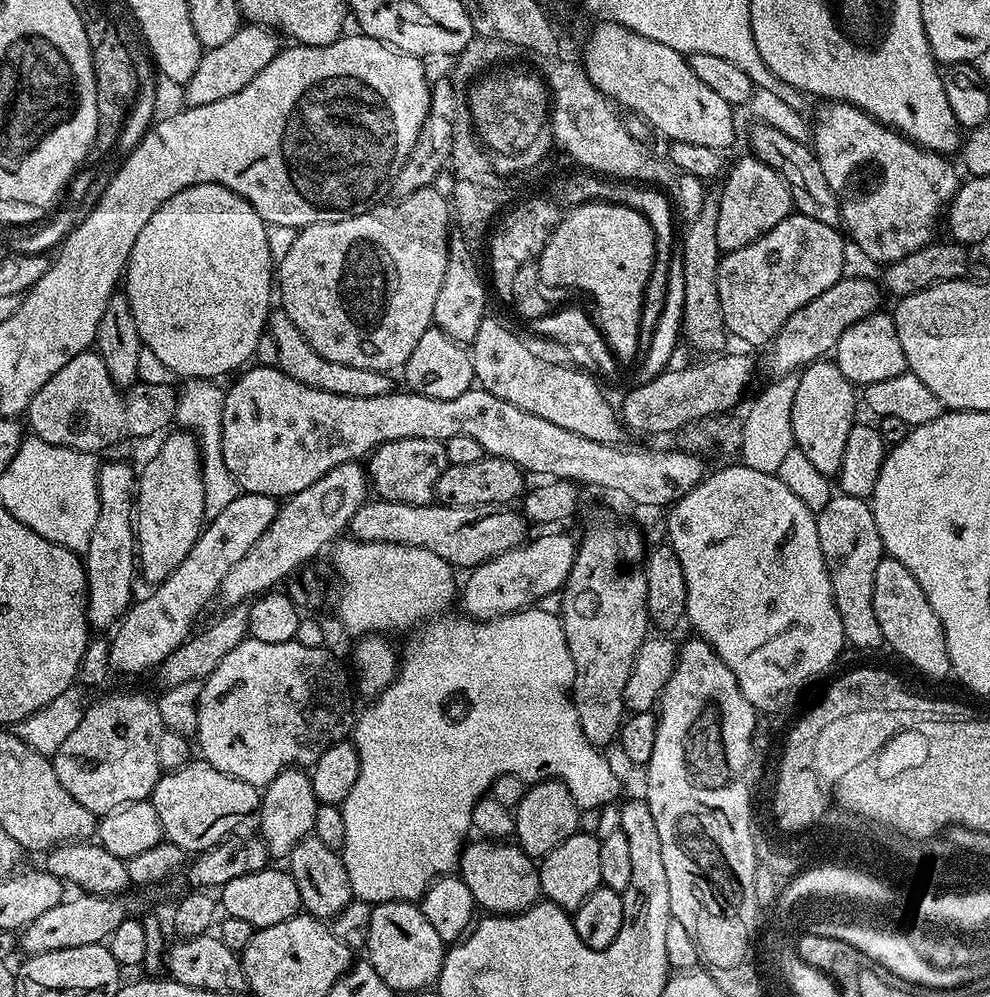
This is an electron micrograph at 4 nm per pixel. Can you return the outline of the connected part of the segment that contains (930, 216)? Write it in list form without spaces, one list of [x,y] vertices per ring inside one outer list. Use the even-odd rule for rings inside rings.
[[[824,102],[819,106],[816,125],[814,122],[810,128],[810,147],[818,162],[822,162],[826,182],[830,182],[830,190],[838,198],[842,228],[850,240],[852,235],[853,242],[880,266],[892,264],[931,243],[937,235],[936,223],[941,223],[948,203],[961,186],[961,177],[956,177],[957,165],[952,165],[947,155],[921,148],[893,128],[879,124],[852,104]]]

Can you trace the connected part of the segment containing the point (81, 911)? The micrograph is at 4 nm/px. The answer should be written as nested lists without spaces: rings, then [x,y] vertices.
[[[76,895],[78,896],[74,897],[73,900],[72,897],[66,898],[58,906],[53,906],[50,910],[46,910],[46,914],[41,914],[39,918],[34,918],[34,922],[30,922],[22,929],[18,944],[21,949],[25,948],[25,953],[35,954],[37,952],[49,952],[50,950],[66,950],[70,946],[104,944],[108,935],[114,930],[118,930],[118,926],[123,920],[129,919],[130,912],[128,912],[127,906],[123,904],[123,899],[113,898],[111,895]]]

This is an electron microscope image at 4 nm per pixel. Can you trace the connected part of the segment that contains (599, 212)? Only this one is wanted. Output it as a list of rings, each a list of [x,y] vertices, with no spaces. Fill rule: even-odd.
[[[589,202],[573,208],[557,224],[538,257],[542,280],[553,290],[577,288],[596,303],[594,319],[617,361],[638,356],[638,330],[644,287],[656,256],[654,234],[632,208],[621,204]]]

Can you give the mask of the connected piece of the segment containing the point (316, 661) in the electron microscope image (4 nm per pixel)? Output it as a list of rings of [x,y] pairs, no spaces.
[[[246,638],[222,662],[218,662],[218,670],[210,674],[207,680],[203,681],[200,689],[200,709],[198,710],[198,726],[196,727],[195,739],[200,739],[198,744],[199,755],[210,766],[222,770],[222,774],[230,774],[242,782],[250,782],[250,786],[258,789],[267,788],[274,778],[286,768],[298,768],[301,770],[311,769],[313,764],[318,762],[318,758],[330,746],[341,743],[349,735],[354,724],[354,711],[352,712],[352,688],[348,685],[348,676],[344,673],[344,668],[328,653],[327,647],[315,648],[314,646],[302,646],[296,640],[290,642],[258,642],[251,638]]]

